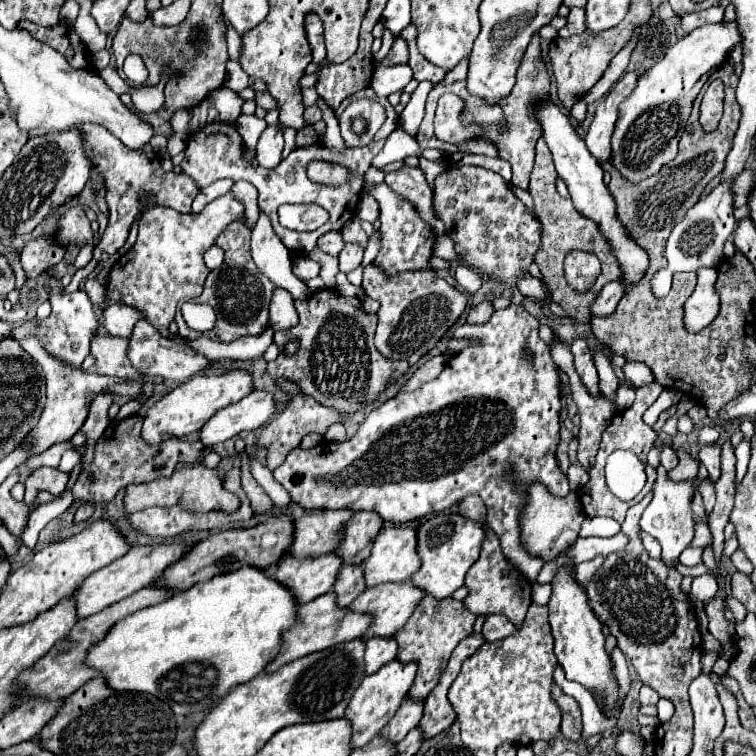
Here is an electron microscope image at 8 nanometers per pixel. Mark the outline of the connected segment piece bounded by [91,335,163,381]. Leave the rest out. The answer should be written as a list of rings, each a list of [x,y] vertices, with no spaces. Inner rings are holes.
[[[95,335],[91,339],[91,357],[95,357],[95,373],[97,375],[111,375],[119,379],[143,379],[143,381],[163,381],[159,377],[145,377],[137,373],[125,357],[127,339],[123,337],[105,337]]]

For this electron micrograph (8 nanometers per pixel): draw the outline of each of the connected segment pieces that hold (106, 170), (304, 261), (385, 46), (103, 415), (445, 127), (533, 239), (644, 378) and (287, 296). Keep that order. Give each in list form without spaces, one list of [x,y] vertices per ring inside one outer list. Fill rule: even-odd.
[[[83,123],[77,129],[81,129],[87,135],[87,151],[93,159],[93,165],[99,167],[103,179],[105,179],[105,187],[107,187],[107,205],[109,205],[109,225],[107,231],[103,235],[103,239],[95,245],[99,251],[107,253],[107,255],[115,255],[123,243],[127,241],[127,233],[129,227],[135,223],[137,219],[137,205],[139,205],[139,193],[143,191],[153,191],[157,195],[157,205],[167,205],[179,213],[189,213],[189,207],[195,199],[195,195],[199,193],[199,185],[195,183],[193,177],[189,177],[187,173],[179,173],[179,177],[175,173],[171,173],[171,179],[165,179],[165,171],[161,169],[159,163],[155,163],[153,159],[157,159],[157,153],[153,149],[129,149],[123,147],[123,143],[119,143],[119,139],[107,131],[103,125],[93,125],[93,123]]]
[[[297,255],[293,257],[293,275],[301,281],[309,281],[313,277],[317,277],[319,273],[319,263],[311,261],[307,255]]]
[[[384,28],[382,36],[382,47],[373,55],[373,59],[377,62],[382,61],[389,53],[389,50],[394,42],[393,35],[387,28]]]
[[[99,395],[99,399],[95,399],[95,403],[91,403],[91,411],[87,421],[81,427],[81,433],[85,435],[85,455],[83,455],[83,463],[81,469],[87,467],[87,463],[93,461],[93,453],[95,453],[95,443],[99,439],[99,435],[103,435],[105,427],[109,425],[109,417],[107,411],[113,403],[113,395]]]
[[[443,95],[437,103],[437,111],[435,111],[435,135],[441,141],[447,143],[459,143],[463,139],[469,137],[477,137],[481,133],[485,133],[485,129],[481,125],[463,125],[459,121],[459,113],[461,113],[463,101],[457,95]]]
[[[477,165],[447,167],[435,177],[433,209],[445,223],[445,235],[453,239],[455,253],[467,267],[507,287],[517,287],[519,279],[531,275],[529,267],[541,247],[543,225],[513,195],[501,175]]]
[[[631,361],[625,365],[625,377],[627,381],[633,385],[633,387],[641,387],[641,385],[651,385],[655,379],[653,379],[653,373],[651,369],[645,365],[645,363],[637,363],[637,361]]]
[[[277,287],[271,297],[271,307],[269,307],[269,325],[273,331],[277,329],[287,329],[293,327],[299,321],[297,311],[293,307],[293,297],[289,291]]]

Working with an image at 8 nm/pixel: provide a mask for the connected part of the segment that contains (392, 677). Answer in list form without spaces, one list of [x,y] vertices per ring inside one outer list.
[[[395,659],[393,663],[383,665],[379,671],[375,671],[373,675],[367,675],[363,679],[361,687],[355,691],[355,695],[351,697],[351,703],[345,711],[345,717],[353,725],[351,747],[367,745],[389,723],[389,719],[399,709],[401,701],[407,697],[407,691],[411,687],[411,683],[415,681],[415,671],[417,671],[417,663],[399,663]]]

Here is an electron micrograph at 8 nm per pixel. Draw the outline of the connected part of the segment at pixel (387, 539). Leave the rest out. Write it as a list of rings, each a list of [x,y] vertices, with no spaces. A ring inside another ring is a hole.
[[[399,525],[379,531],[369,559],[363,563],[367,587],[387,581],[409,581],[419,571],[417,527]]]

